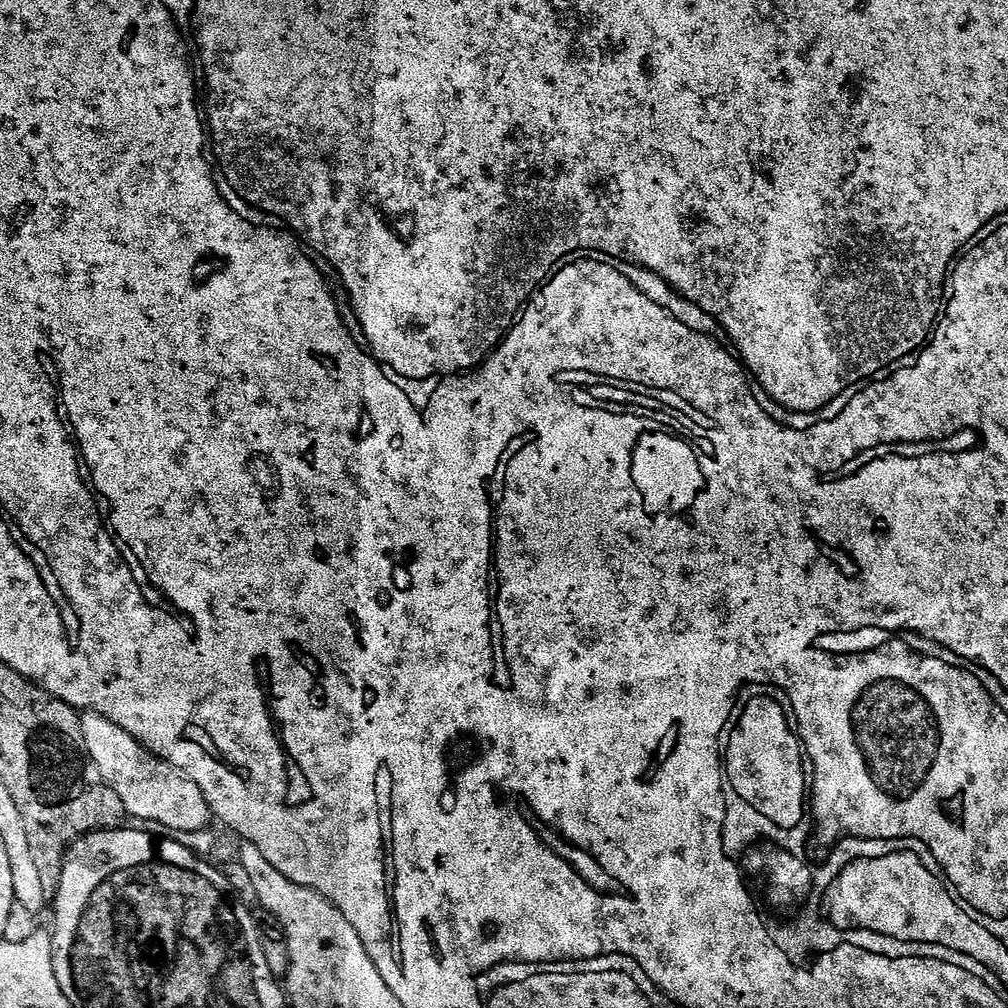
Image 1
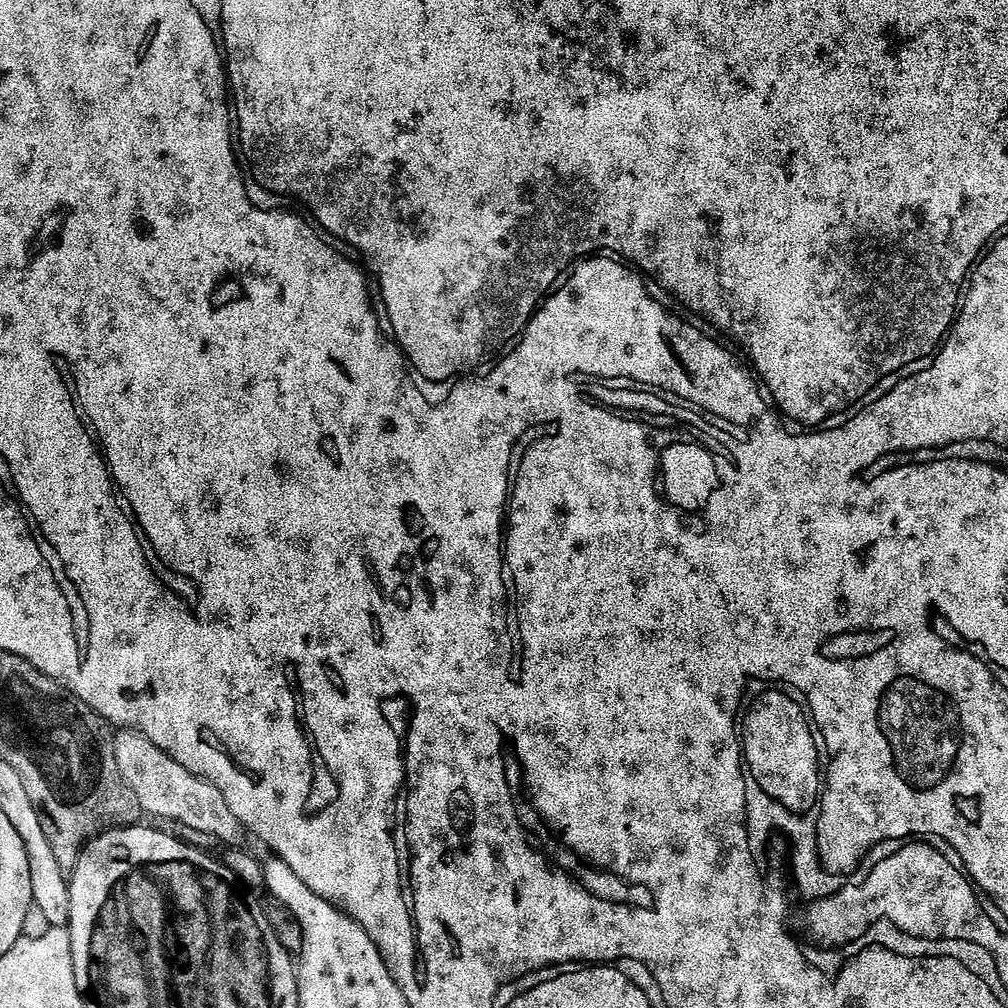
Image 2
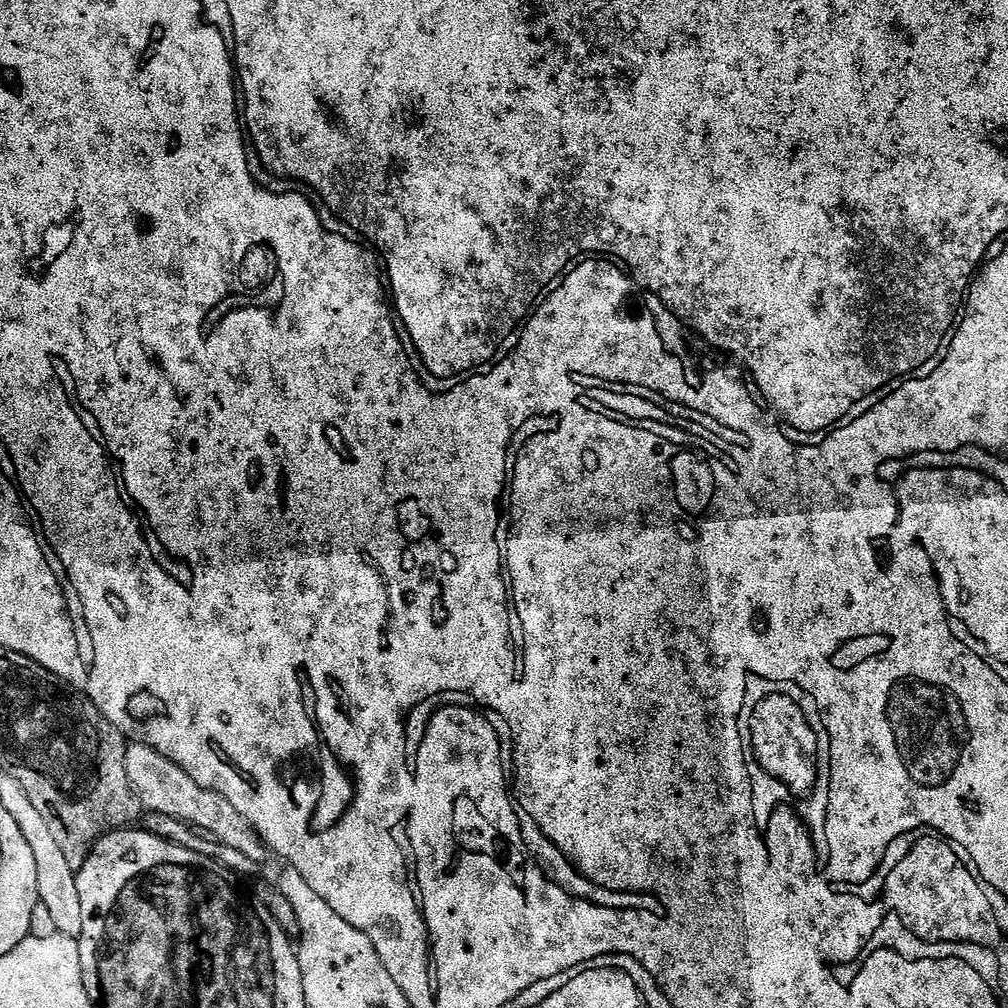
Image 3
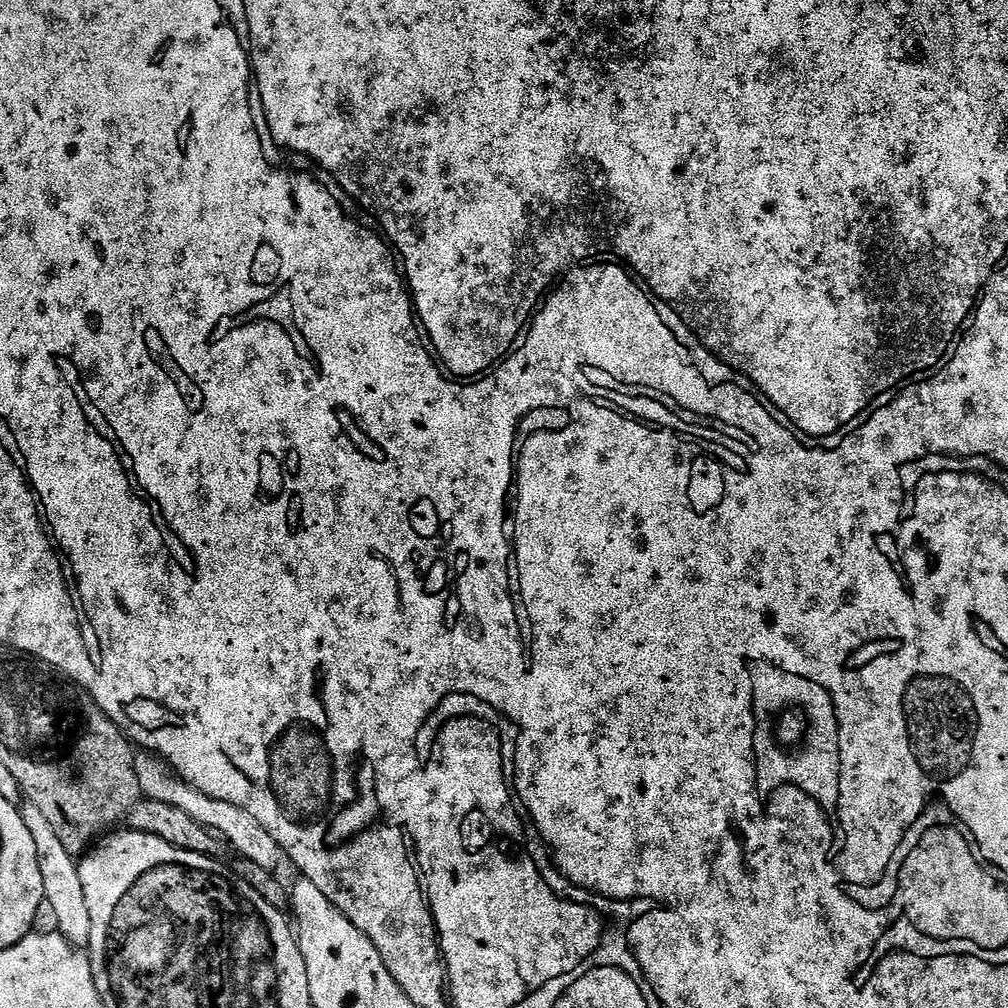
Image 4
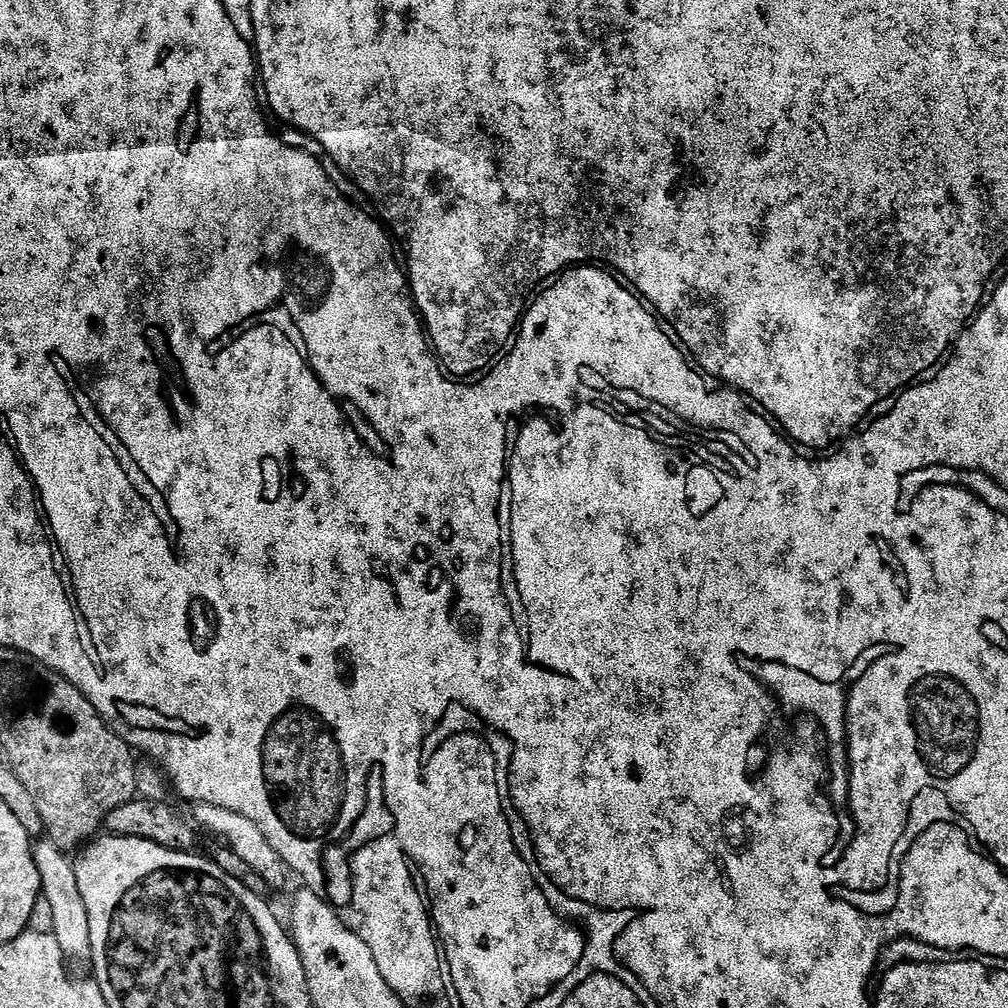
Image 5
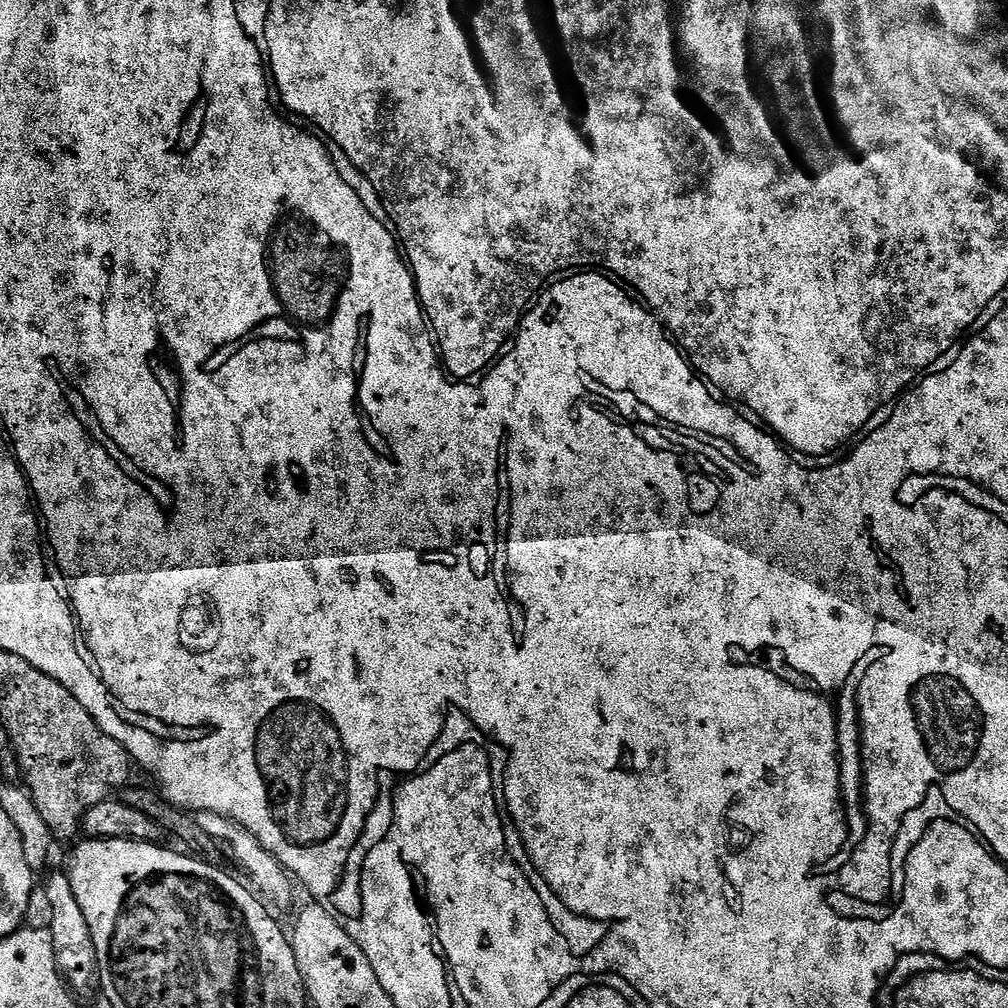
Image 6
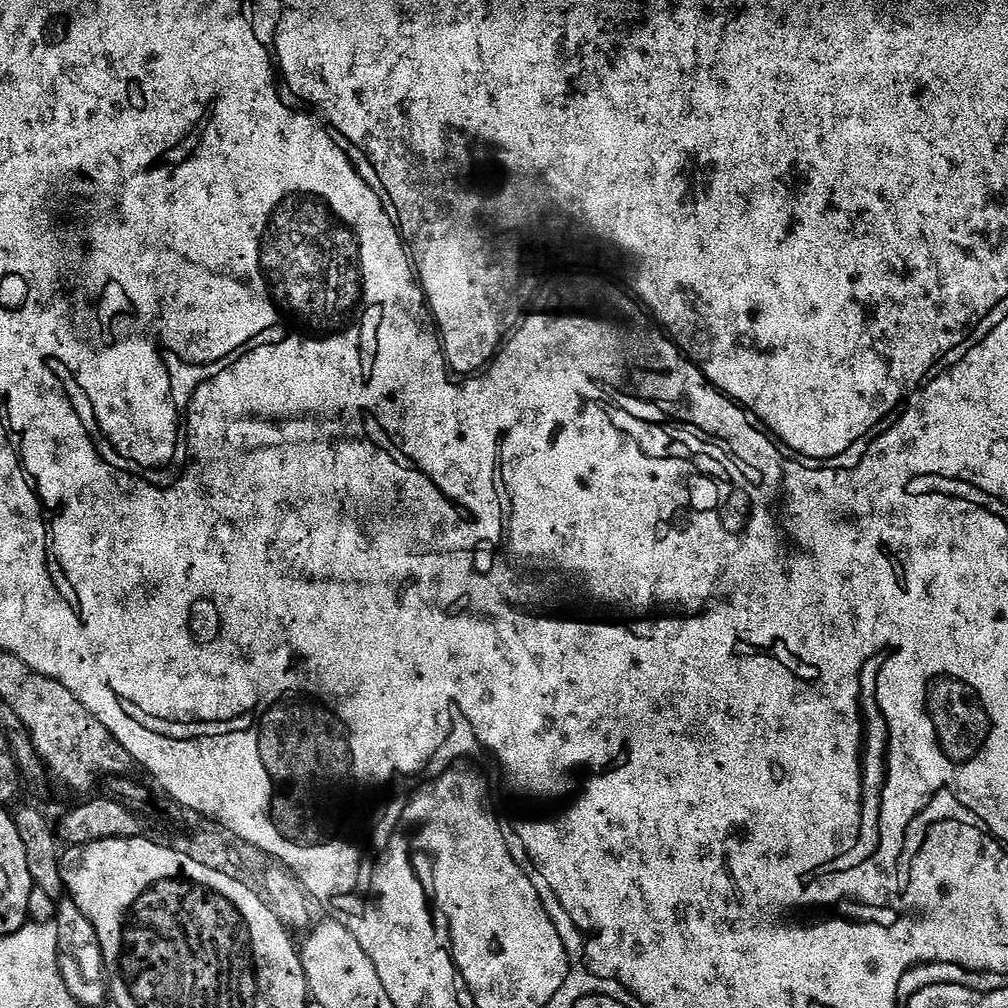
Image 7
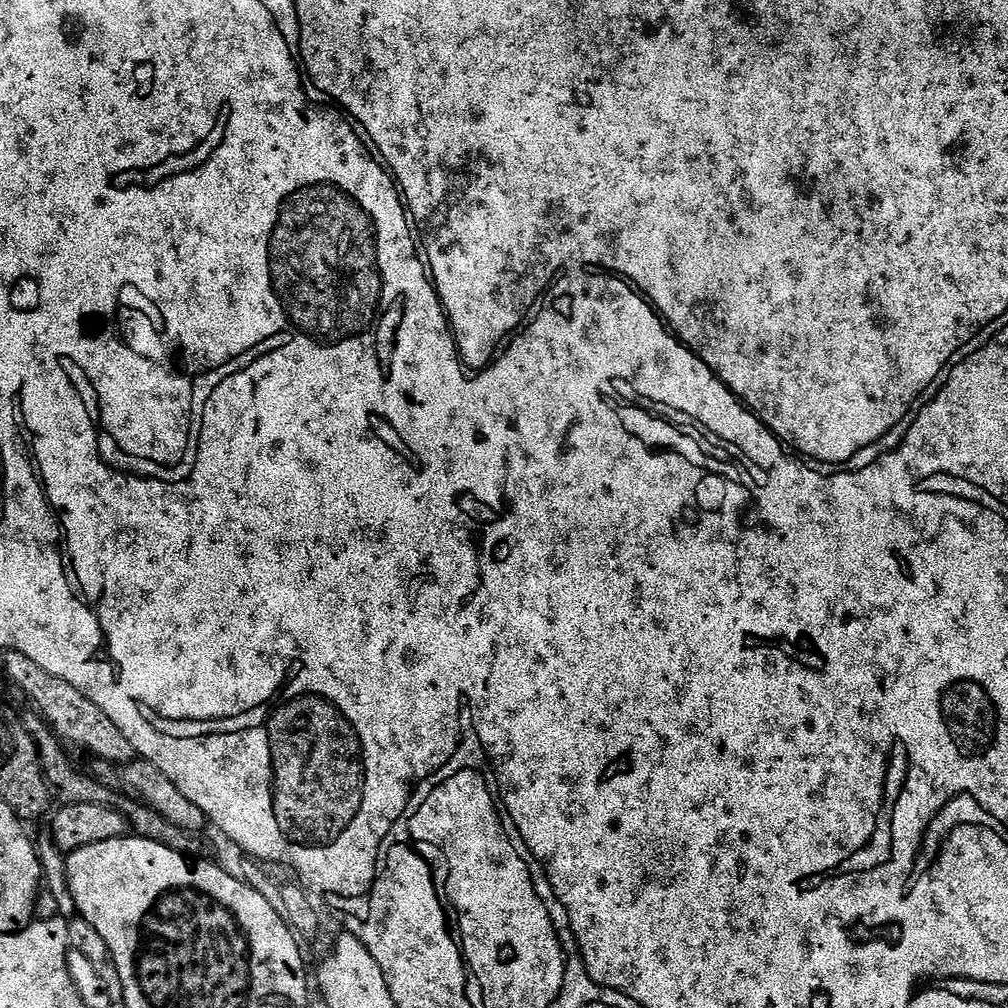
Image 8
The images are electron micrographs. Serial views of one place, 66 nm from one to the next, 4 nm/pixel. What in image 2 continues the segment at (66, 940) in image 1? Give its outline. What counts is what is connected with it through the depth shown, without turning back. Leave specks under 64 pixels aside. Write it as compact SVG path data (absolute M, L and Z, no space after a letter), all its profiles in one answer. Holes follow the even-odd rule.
M108 832L96 836L80 853L79 862L75 870L70 874L69 898L70 912L67 924L68 932L71 934L71 957L76 956L76 936L80 936L80 944L84 944L84 936L93 936L100 923L102 907L106 899L112 896L115 883L126 877L127 872L136 871L140 860L120 860L124 856L124 848L117 848L113 852L107 852L106 846L110 846ZM96 847L96 848L95 848Z

